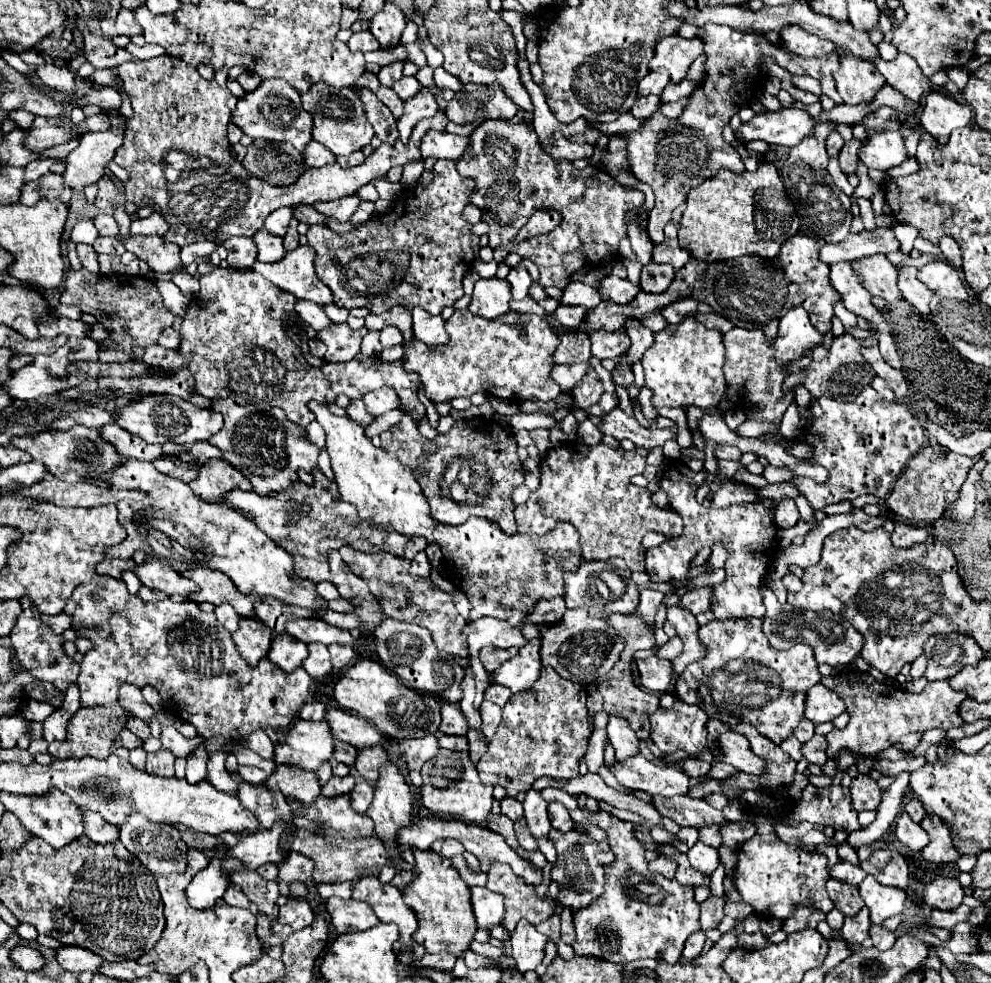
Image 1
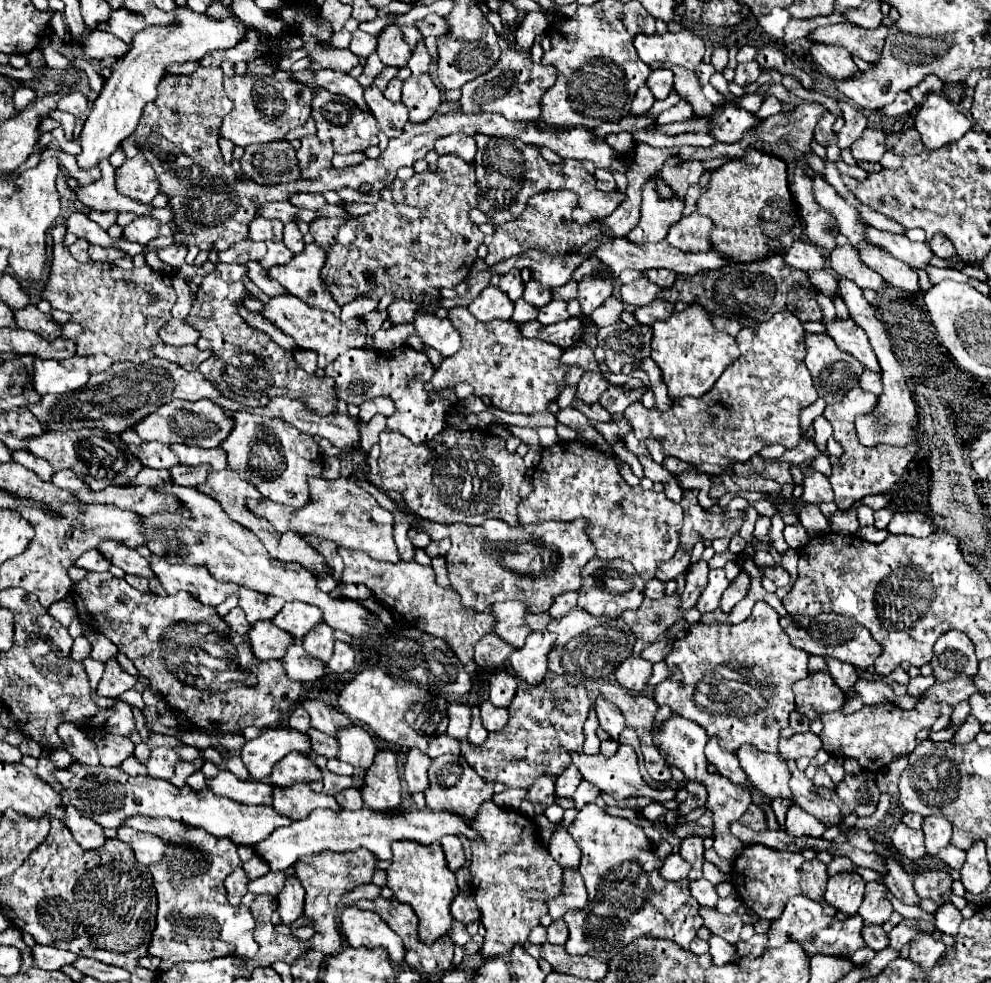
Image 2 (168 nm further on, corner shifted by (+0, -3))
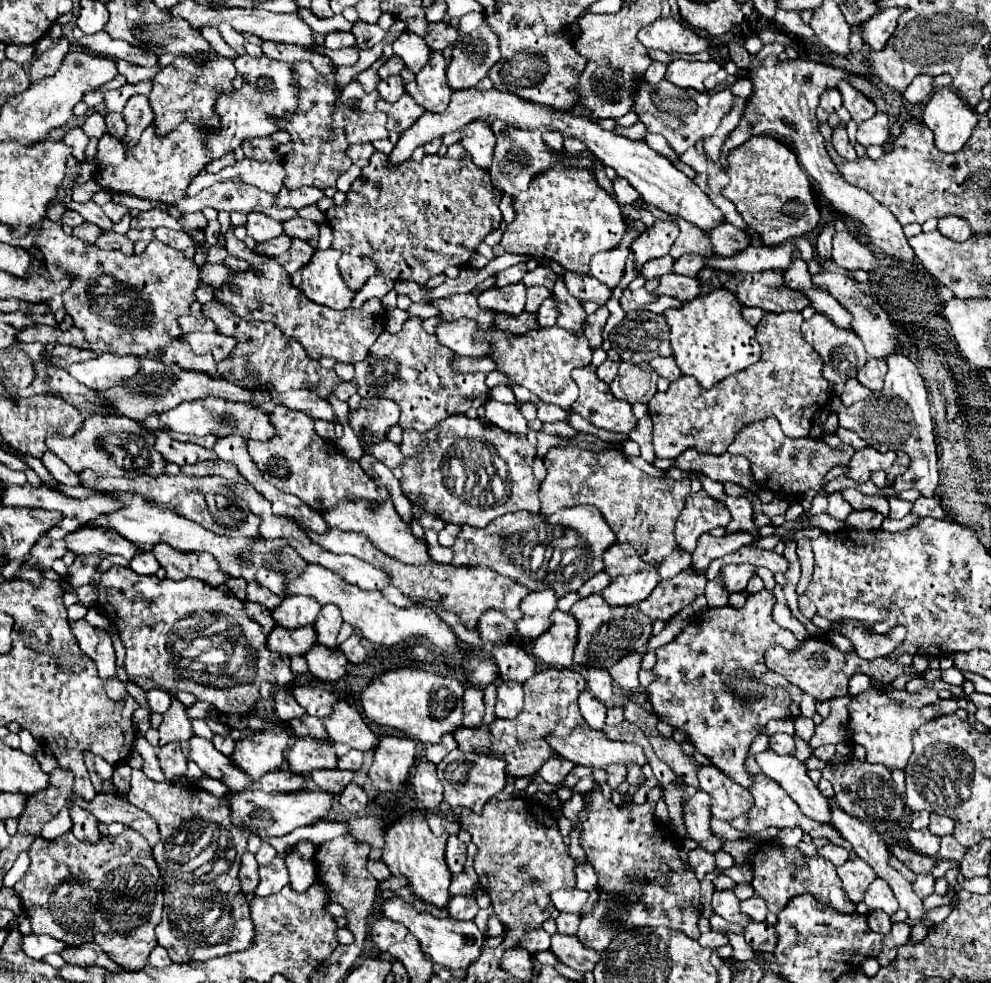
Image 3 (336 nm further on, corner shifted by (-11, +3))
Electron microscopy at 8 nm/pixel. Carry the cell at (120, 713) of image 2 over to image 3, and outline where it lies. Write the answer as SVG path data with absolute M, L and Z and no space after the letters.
M112 679L110 683L104 685L106 687L106 693L110 699L114 701L124 701L128 697L128 691L126 691L126 683L122 683L120 679Z

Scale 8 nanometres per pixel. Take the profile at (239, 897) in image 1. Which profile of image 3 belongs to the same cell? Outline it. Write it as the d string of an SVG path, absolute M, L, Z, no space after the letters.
M246 851L246 855L242 855L242 865L240 865L238 877L240 877L240 887L242 887L244 893L254 891L258 881L260 881L258 879L258 863L256 863L254 855L248 853L248 851Z

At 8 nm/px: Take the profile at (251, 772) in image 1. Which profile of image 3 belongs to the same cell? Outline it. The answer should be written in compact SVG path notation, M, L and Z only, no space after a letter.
M216 735L214 737L214 747L220 751L220 753L226 753L228 757L234 753L234 739L232 737L220 737Z

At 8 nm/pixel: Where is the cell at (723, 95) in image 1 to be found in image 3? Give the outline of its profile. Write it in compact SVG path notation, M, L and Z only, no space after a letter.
M656 219L648 231L638 235L638 239L632 243L638 273L646 261L668 255L676 237L678 237L678 223L674 223L674 219Z

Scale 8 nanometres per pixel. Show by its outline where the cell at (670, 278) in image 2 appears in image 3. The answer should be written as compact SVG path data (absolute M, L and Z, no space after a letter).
M686 253L686 255L682 255L680 259L674 261L672 273L676 273L676 275L686 275L686 277L696 277L700 269L702 269L702 257L700 257L700 255Z

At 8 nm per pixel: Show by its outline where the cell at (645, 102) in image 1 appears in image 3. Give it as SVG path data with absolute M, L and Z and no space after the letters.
M654 61L654 63L650 65L650 69L646 71L646 75L644 75L644 81L648 81L648 83L652 83L652 85L658 85L658 83L662 81L662 77L664 77L664 73L666 73L666 67L664 67L662 63L658 63L658 61Z

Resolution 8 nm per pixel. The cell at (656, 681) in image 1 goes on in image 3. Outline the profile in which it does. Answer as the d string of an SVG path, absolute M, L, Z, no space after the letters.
M630 653L626 659L620 659L614 667L610 667L610 675L614 683L618 683L624 689L636 689L640 685L638 681L638 671L640 671L642 655L640 653Z

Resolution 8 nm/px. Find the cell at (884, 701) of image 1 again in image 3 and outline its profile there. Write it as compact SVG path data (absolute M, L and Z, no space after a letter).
M870 687L864 693L856 695L850 703L850 741L854 745L862 745L866 749L866 761L868 763L882 763L890 771L904 769L908 763L908 757L912 755L912 735L922 727L924 723L934 719L934 705L926 705L920 709L902 707L896 705L896 701L888 699L888 695L878 689Z

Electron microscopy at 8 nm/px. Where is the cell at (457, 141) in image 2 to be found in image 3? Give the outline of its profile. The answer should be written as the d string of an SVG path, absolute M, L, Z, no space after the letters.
M470 123L460 129L460 135L462 135L460 143L470 153L472 161L478 167L488 169L492 163L492 153L494 153L494 145L496 145L490 125L488 123Z

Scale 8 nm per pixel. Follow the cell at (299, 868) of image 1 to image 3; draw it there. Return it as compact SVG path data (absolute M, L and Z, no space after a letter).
M276 857L270 865L260 867L260 885L256 887L256 895L272 895L278 893L284 885L288 885L288 871L282 857Z

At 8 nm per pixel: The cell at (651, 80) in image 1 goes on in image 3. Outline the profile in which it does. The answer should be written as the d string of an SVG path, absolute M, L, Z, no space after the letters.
M676 59L668 65L666 71L666 81L670 81L676 87L694 87L694 89L704 89L704 79L708 75L718 73L720 65L714 61L700 63L700 61L684 61Z

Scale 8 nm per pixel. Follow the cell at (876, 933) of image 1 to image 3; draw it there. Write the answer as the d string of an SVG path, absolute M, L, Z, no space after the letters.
M882 911L868 913L868 927L880 935L888 935L892 931L892 921L888 915L882 915Z

